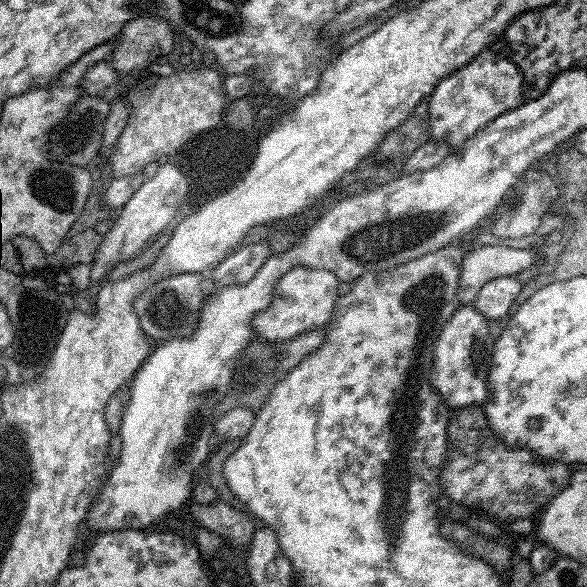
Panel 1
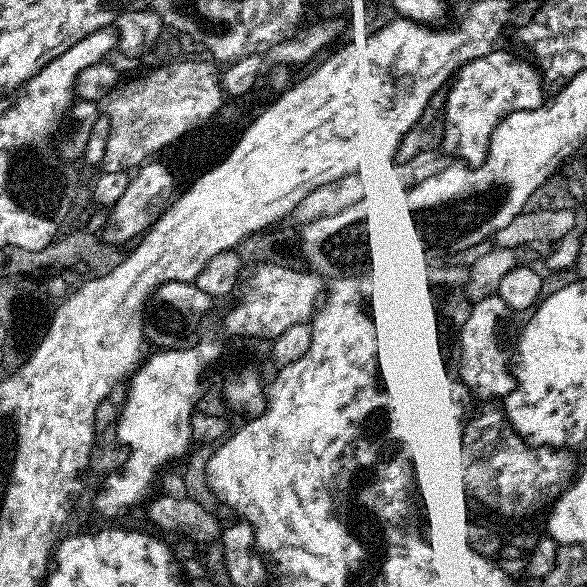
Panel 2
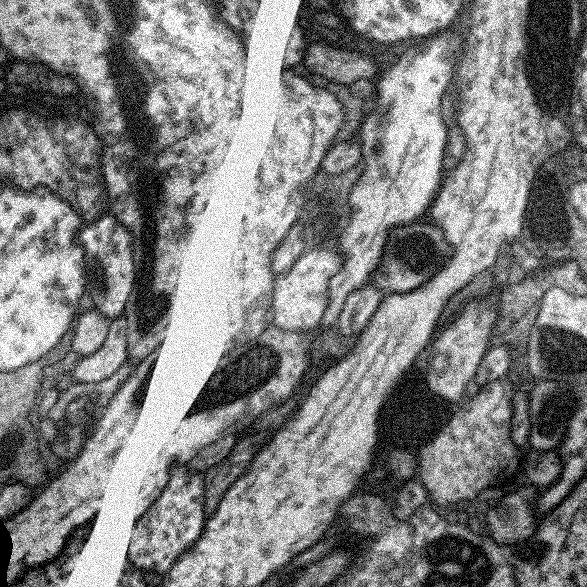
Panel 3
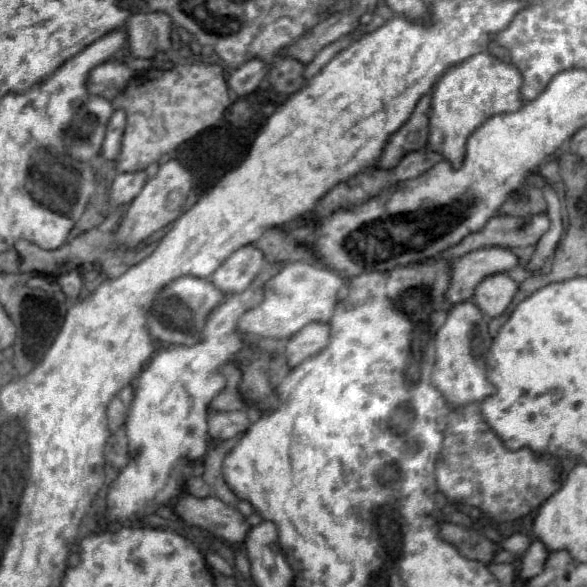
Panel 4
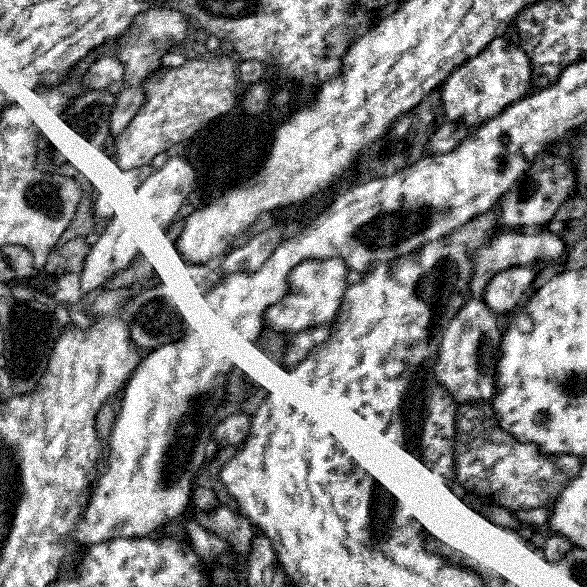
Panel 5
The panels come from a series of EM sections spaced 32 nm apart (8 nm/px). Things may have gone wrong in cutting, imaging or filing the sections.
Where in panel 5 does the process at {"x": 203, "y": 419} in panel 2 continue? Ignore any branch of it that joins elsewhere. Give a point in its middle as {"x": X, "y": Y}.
{"x": 232, "y": 433}

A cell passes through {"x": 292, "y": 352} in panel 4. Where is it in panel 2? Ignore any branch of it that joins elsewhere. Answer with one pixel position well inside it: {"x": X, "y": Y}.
{"x": 292, "y": 346}

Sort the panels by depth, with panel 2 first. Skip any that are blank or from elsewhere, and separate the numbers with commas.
2, 4, 3, 1, 5

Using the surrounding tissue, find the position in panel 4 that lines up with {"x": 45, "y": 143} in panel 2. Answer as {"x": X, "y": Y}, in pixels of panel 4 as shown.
{"x": 62, "y": 140}

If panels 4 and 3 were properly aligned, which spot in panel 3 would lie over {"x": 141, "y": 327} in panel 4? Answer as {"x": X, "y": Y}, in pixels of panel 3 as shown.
{"x": 444, "y": 231}

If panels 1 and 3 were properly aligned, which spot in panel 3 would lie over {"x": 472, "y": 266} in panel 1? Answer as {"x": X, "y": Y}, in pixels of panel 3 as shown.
{"x": 114, "y": 355}

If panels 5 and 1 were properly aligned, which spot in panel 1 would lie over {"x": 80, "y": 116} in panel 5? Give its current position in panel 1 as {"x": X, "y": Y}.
{"x": 74, "y": 123}

